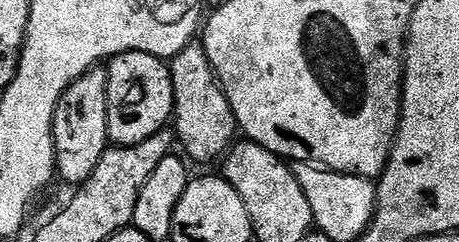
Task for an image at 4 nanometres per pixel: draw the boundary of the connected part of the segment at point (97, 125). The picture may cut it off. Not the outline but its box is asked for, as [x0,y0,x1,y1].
[52,65,108,185]

